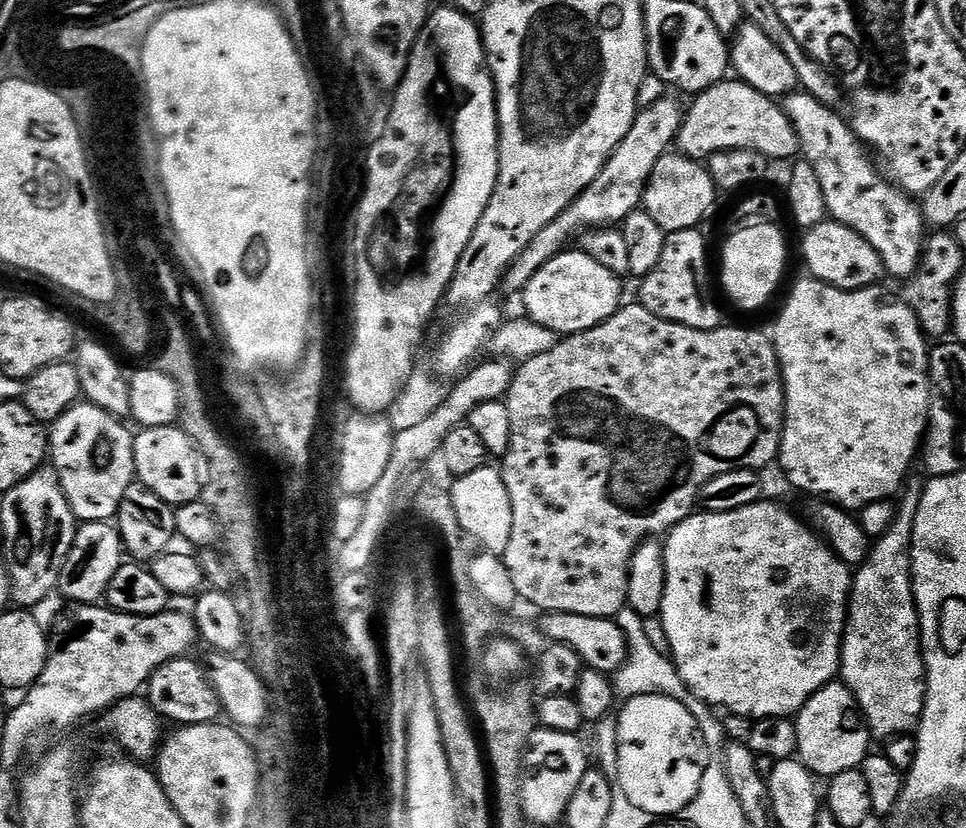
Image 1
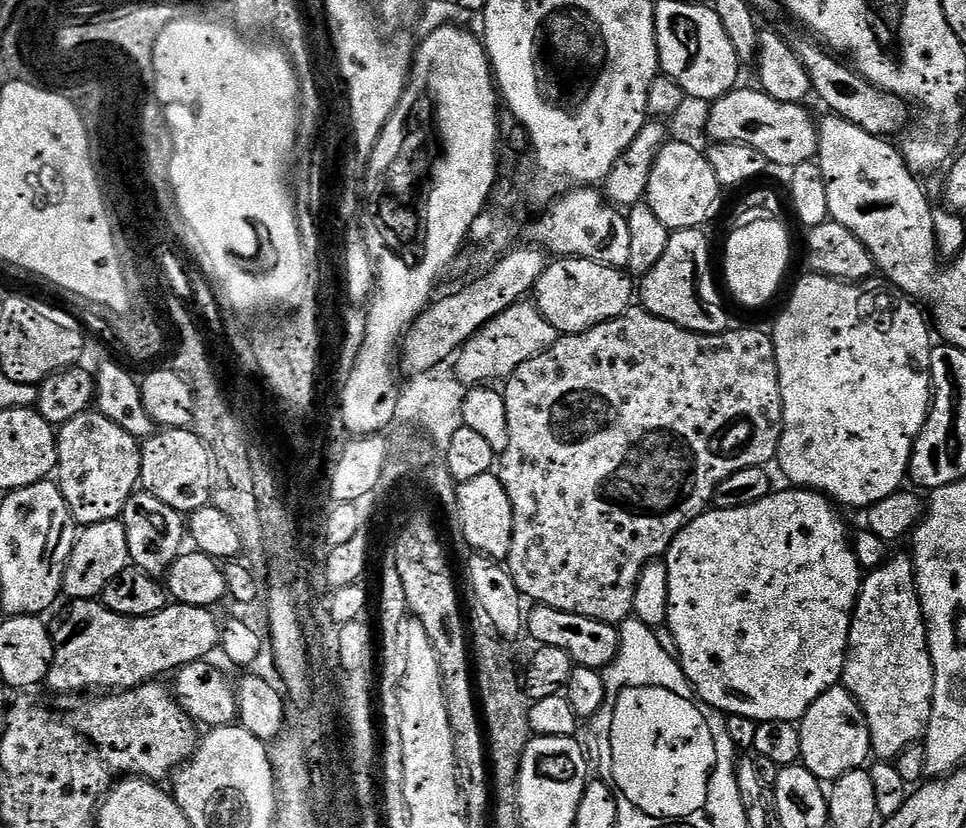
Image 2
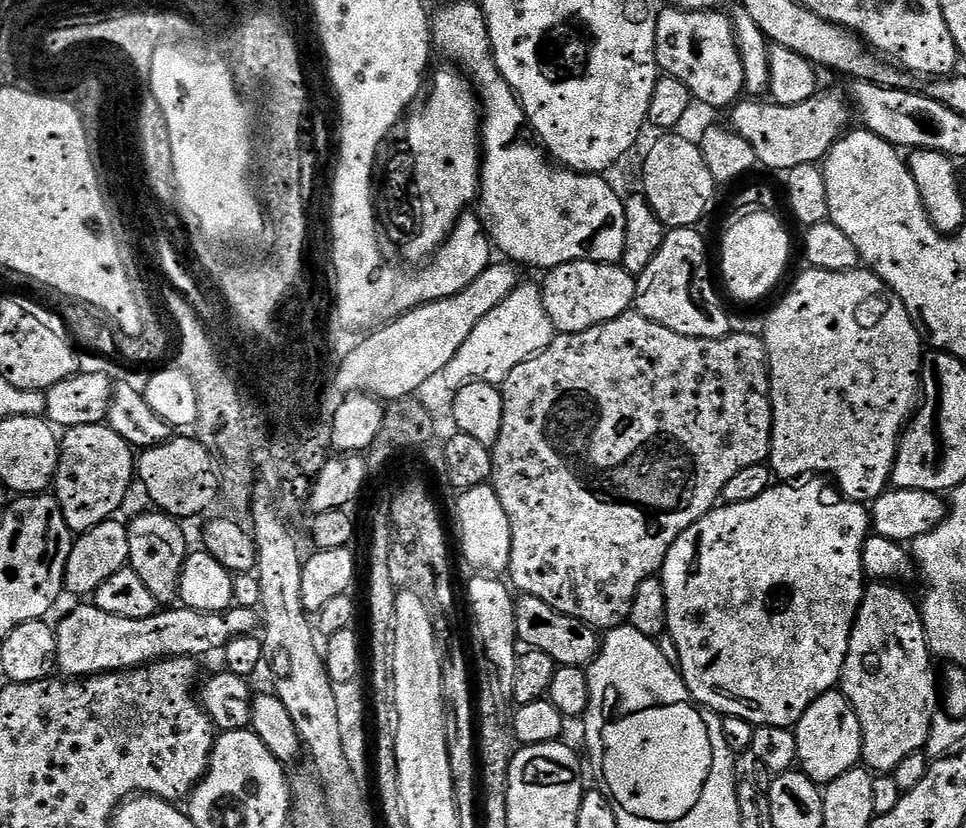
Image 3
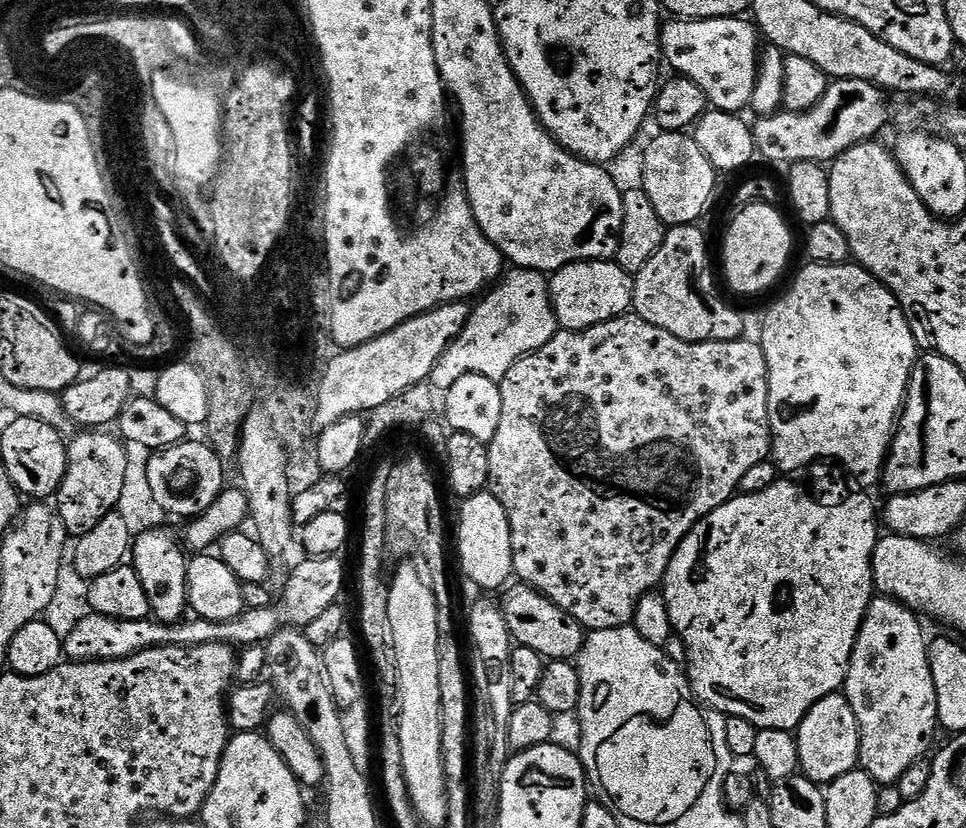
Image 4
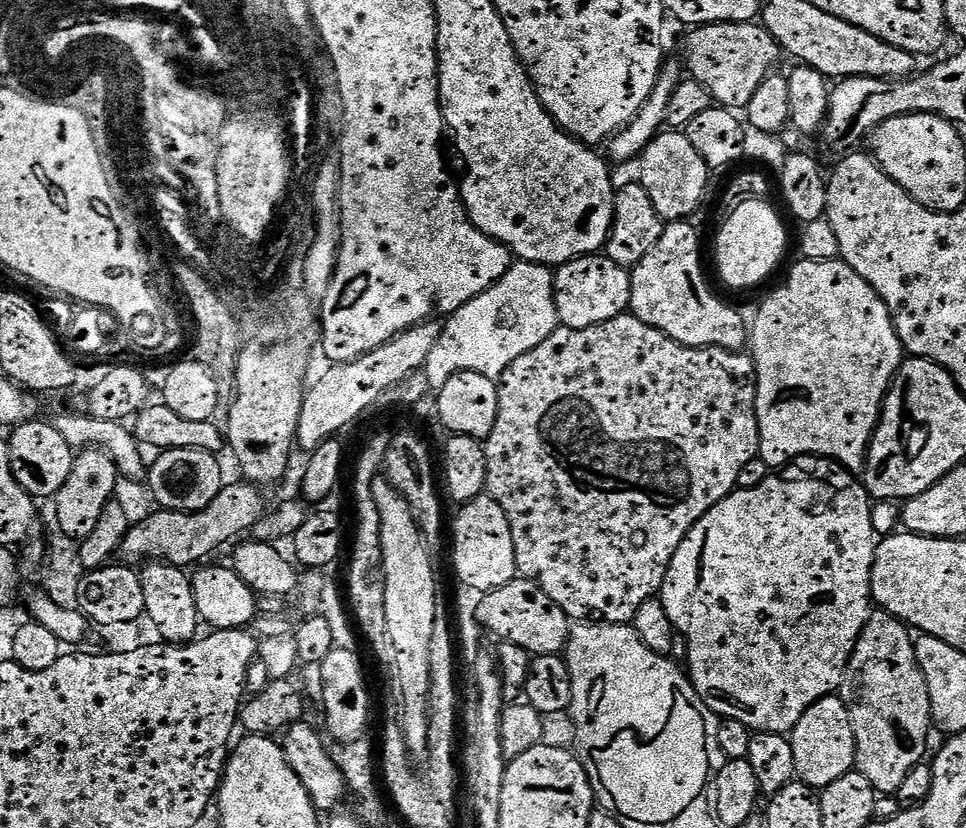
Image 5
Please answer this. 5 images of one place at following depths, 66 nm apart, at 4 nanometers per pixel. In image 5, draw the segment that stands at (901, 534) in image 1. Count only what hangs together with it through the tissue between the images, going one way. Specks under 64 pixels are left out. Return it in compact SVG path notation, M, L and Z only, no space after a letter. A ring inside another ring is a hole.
M883 610L873 611L872 617L866 622L866 626L862 630L862 634L854 646L854 654L848 663L848 669L844 675L844 682L842 685L842 699L845 706L852 714L854 738L856 739L856 768L876 787L877 793L895 794L902 786L902 782L906 782L906 774L910 774L910 770L914 770L914 766L925 763L927 756L924 755L928 752L928 728L930 730L933 727L931 700L930 694L927 692L926 678L919 668L918 658L915 657L914 636L907 624L903 624L898 618L891 616L889 612Z

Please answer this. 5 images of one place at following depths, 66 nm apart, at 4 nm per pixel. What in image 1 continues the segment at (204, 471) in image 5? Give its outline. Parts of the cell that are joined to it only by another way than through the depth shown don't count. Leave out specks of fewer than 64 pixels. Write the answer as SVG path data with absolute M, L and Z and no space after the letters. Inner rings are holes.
M167 424L157 428L140 428L135 433L132 445L136 480L162 502L179 506L194 504L201 499L206 483L202 475L202 457L195 439L185 434L183 427Z

